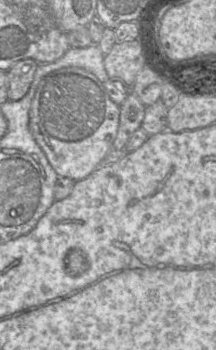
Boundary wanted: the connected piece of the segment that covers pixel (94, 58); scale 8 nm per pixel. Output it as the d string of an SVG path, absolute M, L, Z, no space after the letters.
M91 44L84 48L70 47L68 51L55 62L39 64L30 87L38 87L43 77L64 67L79 67L85 69L104 83L109 80L109 76L104 67L104 57L105 55L100 50L98 44Z

